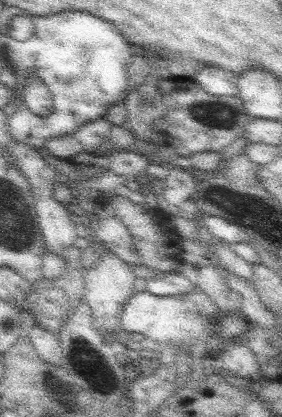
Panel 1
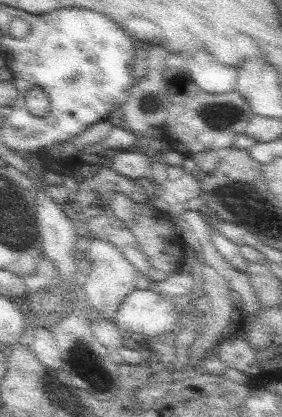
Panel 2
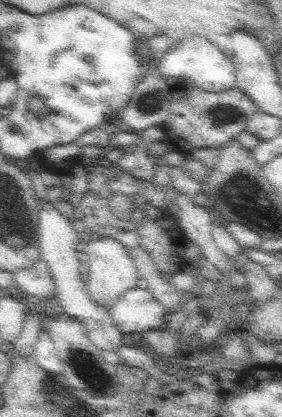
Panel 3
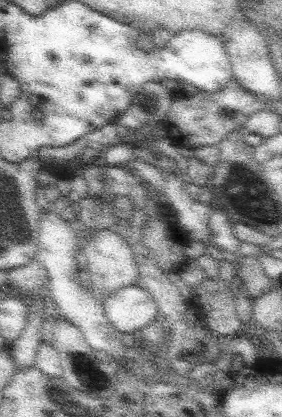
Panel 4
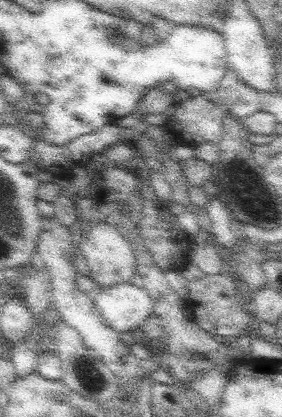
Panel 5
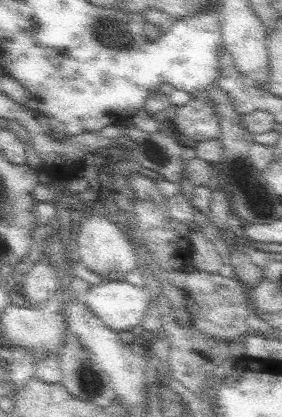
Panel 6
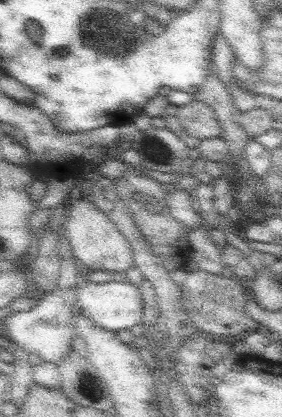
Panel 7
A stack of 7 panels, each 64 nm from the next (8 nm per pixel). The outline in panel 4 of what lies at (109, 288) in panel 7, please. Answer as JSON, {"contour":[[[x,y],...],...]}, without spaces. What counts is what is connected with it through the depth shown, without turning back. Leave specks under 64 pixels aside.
{"contour":[[[127,286],[111,294],[105,302],[101,302],[109,322],[121,334],[133,334],[153,324],[159,310],[153,296],[141,286]]]}

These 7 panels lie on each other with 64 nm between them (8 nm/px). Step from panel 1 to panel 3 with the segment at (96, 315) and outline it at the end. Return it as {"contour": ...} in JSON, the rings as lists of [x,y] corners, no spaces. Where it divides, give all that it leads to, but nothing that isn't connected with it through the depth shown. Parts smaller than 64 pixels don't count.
{"contour":[[[87,236],[85,242],[81,244],[81,252],[89,266],[89,278],[85,280],[89,296],[93,298],[95,304],[103,306],[107,312],[111,310],[111,306],[115,306],[115,302],[121,298],[121,294],[137,288],[135,282],[139,280],[139,272],[137,272],[135,264],[131,262],[127,250],[123,248],[123,244],[117,238],[89,238]]]}

